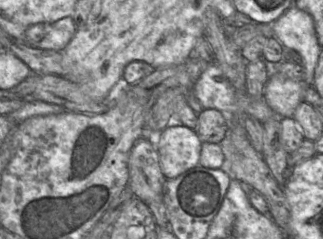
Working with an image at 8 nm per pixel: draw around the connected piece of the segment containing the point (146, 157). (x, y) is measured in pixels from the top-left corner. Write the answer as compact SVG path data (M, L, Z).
M141 137L132 147L128 160L128 187L141 201L163 198L166 181L160 167L159 154L153 144Z

